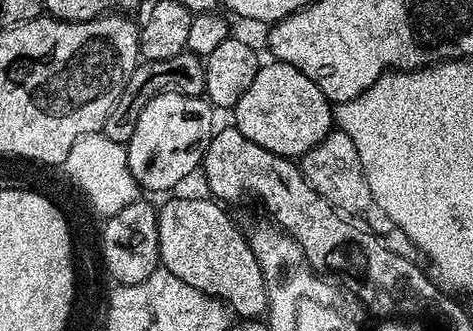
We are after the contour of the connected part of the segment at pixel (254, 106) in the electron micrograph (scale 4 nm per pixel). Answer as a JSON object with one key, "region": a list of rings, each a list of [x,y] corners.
{"region":[[[270,60],[270,63],[259,65],[256,80],[240,96],[232,111],[233,125],[252,144],[260,144],[260,148],[268,148],[268,152],[279,154],[282,158],[301,159],[324,136],[328,136],[334,126],[332,103],[326,99],[324,92],[300,72],[300,68],[292,68],[292,64]]]}

